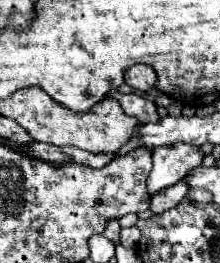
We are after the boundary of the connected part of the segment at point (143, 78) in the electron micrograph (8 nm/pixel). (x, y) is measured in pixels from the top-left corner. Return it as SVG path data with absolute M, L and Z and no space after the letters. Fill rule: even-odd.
M133 65L125 73L125 83L137 91L149 91L157 83L157 73L151 65Z

